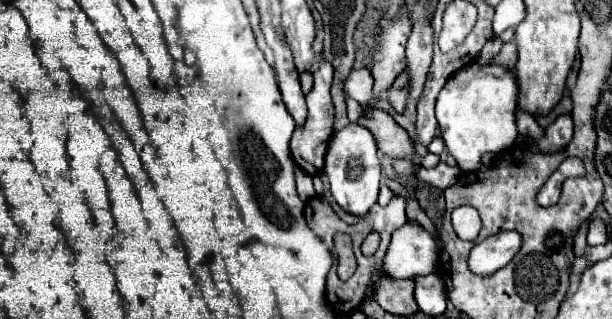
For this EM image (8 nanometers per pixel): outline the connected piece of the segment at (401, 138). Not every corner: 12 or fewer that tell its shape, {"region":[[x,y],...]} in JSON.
{"region":[[365,110],[357,122],[371,130],[389,158],[433,168],[440,157],[417,157],[409,134],[383,110]]}

